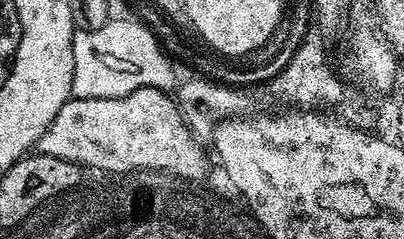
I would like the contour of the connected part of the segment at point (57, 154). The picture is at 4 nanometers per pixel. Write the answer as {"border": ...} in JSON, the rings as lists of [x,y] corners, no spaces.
{"border":[[[145,88],[123,96],[122,98],[74,98],[59,108],[55,120],[45,129],[38,140],[36,149],[47,158],[61,158],[72,162],[81,158],[82,162],[92,162],[95,166],[121,170],[127,166],[163,166],[181,174],[192,175],[200,183],[205,178],[205,154],[199,143],[193,139],[189,126],[183,115],[177,111],[178,103],[169,99],[164,90]]]}

